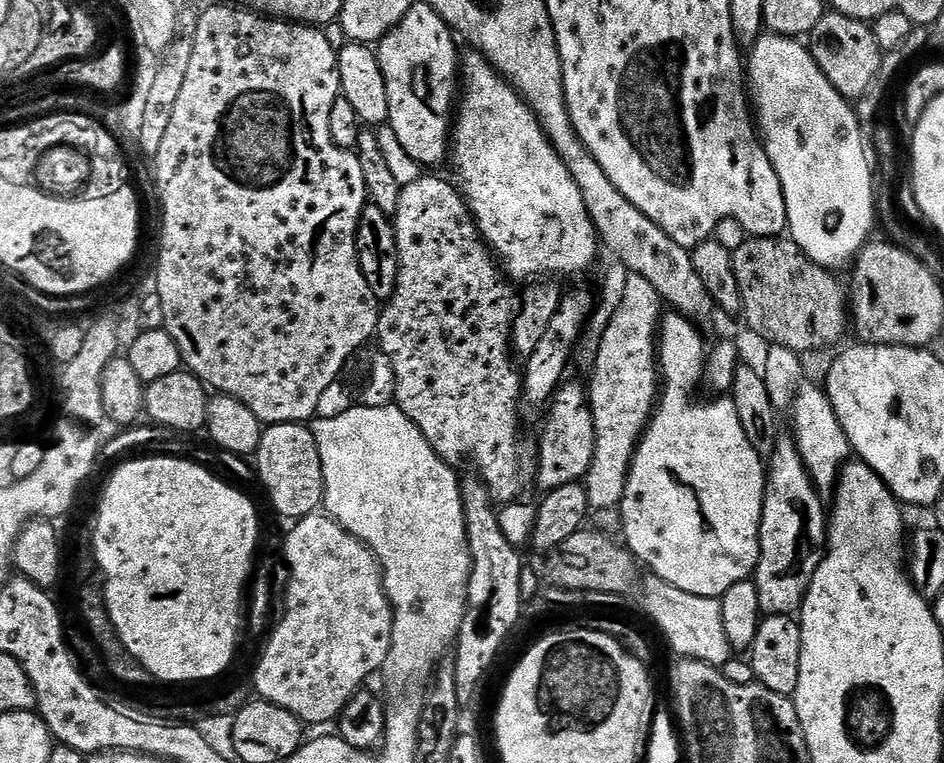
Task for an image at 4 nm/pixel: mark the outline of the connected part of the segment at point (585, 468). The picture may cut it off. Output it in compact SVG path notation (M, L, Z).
M561 383L556 389L543 421L545 424L544 433L540 436L540 468L538 464L534 480L537 485L540 483L544 487L545 493L553 492L555 488L581 483L594 462L596 435L592 407L588 404L588 389L583 383L568 383Z

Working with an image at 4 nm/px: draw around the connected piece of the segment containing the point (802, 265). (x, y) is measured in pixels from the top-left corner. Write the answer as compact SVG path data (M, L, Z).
M749 237L734 251L734 274L742 294L742 320L745 327L756 332L773 346L788 348L799 354L836 345L850 324L846 288L838 282L831 269L814 263L790 238Z

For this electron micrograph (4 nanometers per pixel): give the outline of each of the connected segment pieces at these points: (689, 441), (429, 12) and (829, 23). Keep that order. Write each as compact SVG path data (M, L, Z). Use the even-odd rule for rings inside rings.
M672 310L661 319L658 329L658 367L662 377L662 395L656 405L651 420L648 422L644 434L640 438L640 444L636 447L636 456L632 459L632 468L628 472L628 481L624 497L618 509L618 524L624 527L623 543L629 552L636 557L641 565L649 564L651 575L658 577L662 582L670 586L678 586L678 590L686 590L686 594L698 594L698 598L719 598L735 586L737 582L749 579L755 573L756 563L760 557L760 519L762 518L762 506L764 505L764 481L766 479L766 464L750 446L750 438L746 438L746 430L742 430L742 421L738 419L738 410L731 398L712 398L709 404L692 404L692 400L684 392L676 392L676 380L703 381L704 363L708 358L709 349L704 348L704 336L699 332L697 325L681 316L679 312Z
M414 2L410 10L378 41L376 57L386 82L386 96L390 102L387 127L394 130L406 154L422 166L445 163L450 152L450 133L454 127L454 105L458 100L457 37L448 23L426 2Z
M835 10L825 11L818 26L814 26L812 35L807 37L806 47L834 90L841 92L844 97L859 98L866 86L874 82L882 53L878 42L874 42L871 27L865 21L844 16Z

